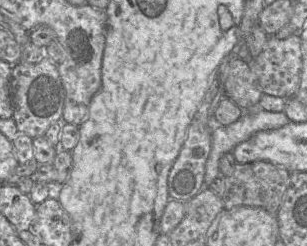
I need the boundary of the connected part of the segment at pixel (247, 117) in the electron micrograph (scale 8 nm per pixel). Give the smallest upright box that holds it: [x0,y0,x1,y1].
[204,108,290,185]

